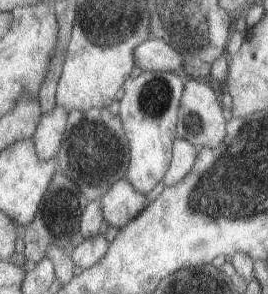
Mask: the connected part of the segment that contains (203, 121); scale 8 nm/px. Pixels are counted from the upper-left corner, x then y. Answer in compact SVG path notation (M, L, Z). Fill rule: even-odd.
M186 80L178 108L178 138L190 140L198 150L218 146L226 136L226 118L214 90L206 80Z

